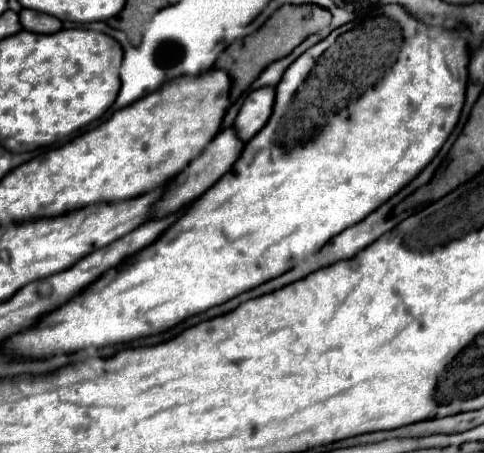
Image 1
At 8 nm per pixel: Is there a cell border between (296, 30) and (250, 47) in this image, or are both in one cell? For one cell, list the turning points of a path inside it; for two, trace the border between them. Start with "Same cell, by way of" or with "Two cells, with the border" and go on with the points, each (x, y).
Same cell, by way of (273, 30)

